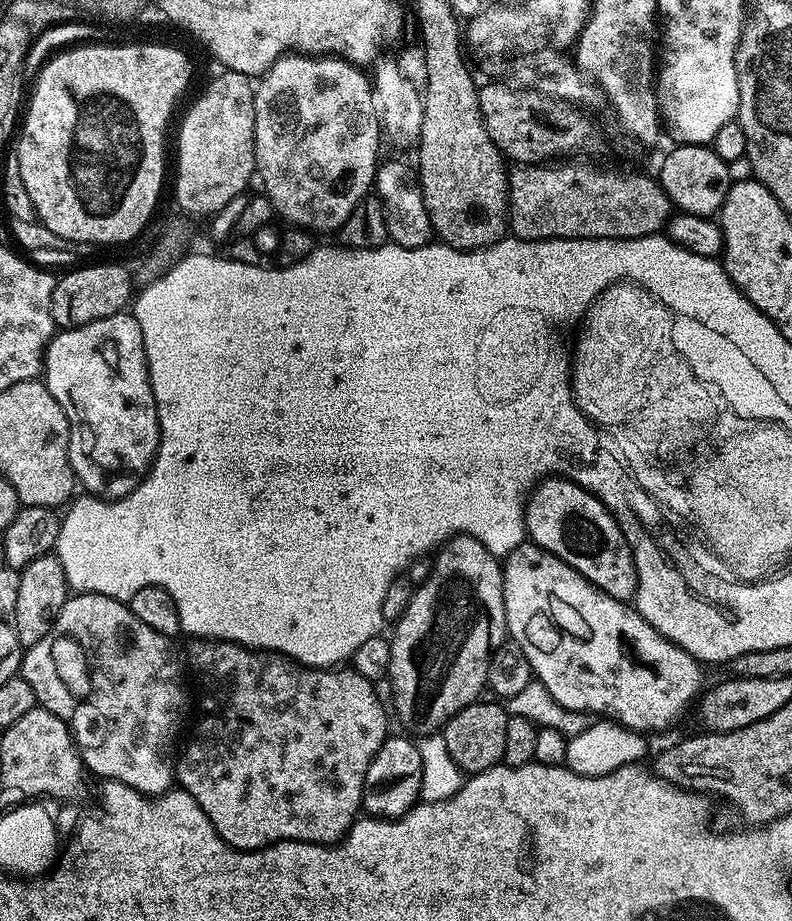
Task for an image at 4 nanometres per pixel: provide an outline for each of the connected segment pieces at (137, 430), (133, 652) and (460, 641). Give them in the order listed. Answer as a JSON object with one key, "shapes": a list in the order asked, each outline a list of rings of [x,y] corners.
{"shapes":[[[[125,310],[81,328],[57,331],[44,350],[42,379],[68,419],[68,457],[77,481],[89,493],[109,501],[128,496],[144,479],[160,445],[160,423],[148,377],[142,326]]],[[[81,592],[69,595],[68,601],[62,606],[52,628],[42,638],[42,642],[34,642],[27,645],[20,662],[19,675],[24,677],[36,695],[37,705],[50,714],[62,718],[62,722],[72,731],[72,739],[75,740],[83,767],[88,768],[94,775],[104,780],[117,780],[126,786],[130,786],[135,792],[140,792],[145,798],[160,798],[173,787],[176,780],[176,764],[172,751],[176,748],[176,739],[180,736],[180,727],[184,724],[184,715],[188,712],[188,688],[184,685],[184,664],[180,661],[180,652],[175,648],[173,637],[158,634],[158,630],[150,630],[142,618],[132,613],[131,607],[123,600],[115,600],[109,596],[103,596],[97,592]]],[[[463,534],[451,536],[440,545],[435,553],[429,577],[413,591],[406,610],[400,615],[399,620],[395,621],[394,628],[396,628],[396,633],[390,636],[392,653],[387,679],[392,680],[392,696],[396,699],[396,712],[410,727],[417,728],[417,733],[435,733],[437,730],[443,729],[444,725],[448,723],[448,719],[454,714],[458,714],[458,710],[475,704],[481,699],[480,691],[485,691],[488,682],[488,664],[492,660],[492,653],[505,643],[508,636],[508,623],[504,609],[504,569],[501,561],[494,554],[490,554],[490,550],[486,550],[486,546],[482,546],[482,542],[478,542],[478,538]]]]}

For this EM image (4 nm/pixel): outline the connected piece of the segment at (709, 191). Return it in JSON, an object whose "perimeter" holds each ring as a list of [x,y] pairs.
{"perimeter":[[[677,143],[675,147],[660,164],[658,179],[664,187],[664,193],[680,212],[715,217],[726,202],[726,194],[734,182],[734,175],[728,169],[731,168],[729,161],[718,158],[716,151],[706,144]]]}

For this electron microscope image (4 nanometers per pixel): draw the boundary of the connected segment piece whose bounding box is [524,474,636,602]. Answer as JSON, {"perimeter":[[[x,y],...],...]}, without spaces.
{"perimeter":[[[555,474],[539,481],[537,487],[532,489],[527,504],[524,506],[524,526],[526,536],[531,543],[542,550],[562,558],[578,574],[585,576],[594,586],[598,586],[610,598],[618,598],[625,602],[631,601],[636,595],[636,563],[632,557],[632,547],[626,542],[624,532],[618,522],[612,517],[608,507],[592,492],[587,492],[581,484]]]}

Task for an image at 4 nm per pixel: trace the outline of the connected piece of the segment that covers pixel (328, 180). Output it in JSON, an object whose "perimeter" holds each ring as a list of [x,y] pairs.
{"perimeter":[[[285,54],[279,56],[279,58],[273,62],[272,65],[266,69],[263,76],[259,77],[254,84],[254,130],[257,132],[256,138],[256,172],[258,173],[259,179],[260,176],[264,179],[264,188],[263,191],[266,193],[267,197],[271,200],[275,211],[278,213],[279,219],[282,218],[289,225],[298,227],[298,228],[307,228],[313,233],[321,234],[320,232],[332,232],[335,233],[337,230],[343,228],[344,223],[350,218],[350,214],[358,206],[358,202],[364,199],[365,196],[369,195],[370,189],[373,187],[375,178],[376,178],[376,169],[378,167],[378,161],[381,159],[380,156],[380,136],[382,137],[382,125],[380,123],[380,114],[378,111],[378,105],[374,99],[374,84],[370,79],[369,73],[368,76],[363,67],[357,66],[352,63],[351,60],[345,60],[335,54]]]}

